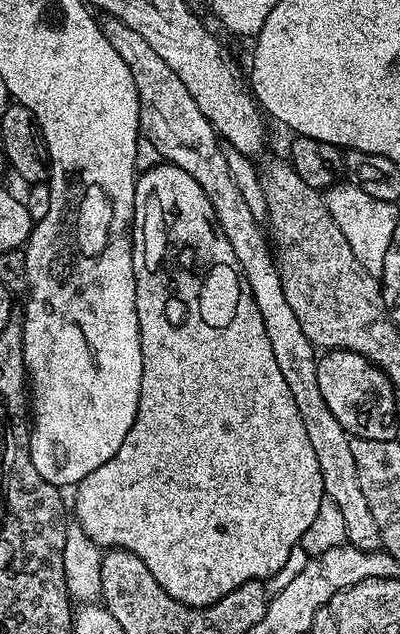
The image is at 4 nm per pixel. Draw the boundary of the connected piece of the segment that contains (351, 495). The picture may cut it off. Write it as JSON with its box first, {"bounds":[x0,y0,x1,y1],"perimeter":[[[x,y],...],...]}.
{"bounds":[103,17,382,550],"perimeter":[[[106,17],[103,22],[103,29],[107,40],[111,40],[115,52],[123,56],[127,68],[131,68],[131,76],[135,76],[135,88],[139,92],[139,120],[141,121],[140,133],[162,154],[166,163],[183,168],[195,181],[207,192],[207,200],[211,200],[211,208],[215,208],[217,213],[217,222],[221,226],[223,236],[227,244],[231,244],[231,252],[235,252],[235,260],[247,280],[251,284],[251,296],[255,296],[255,304],[259,307],[259,316],[263,316],[263,324],[267,327],[267,340],[271,340],[271,352],[275,352],[275,361],[279,363],[279,372],[283,372],[283,380],[287,380],[287,388],[291,388],[291,396],[295,396],[295,408],[299,408],[299,416],[303,416],[303,428],[307,428],[307,437],[311,440],[311,448],[315,448],[315,460],[319,460],[319,472],[323,476],[323,488],[325,496],[335,500],[339,504],[339,512],[343,516],[343,521],[347,527],[348,545],[359,548],[360,550],[379,550],[382,549],[381,537],[379,536],[379,524],[375,524],[375,516],[371,516],[371,508],[367,508],[367,496],[363,496],[363,488],[359,488],[359,472],[355,472],[355,456],[351,456],[351,444],[349,443],[351,435],[345,431],[343,424],[335,420],[335,415],[331,413],[331,408],[327,408],[322,394],[319,392],[319,376],[317,375],[318,351],[307,340],[303,328],[299,325],[299,319],[295,316],[295,311],[291,309],[291,304],[287,304],[287,296],[283,292],[283,280],[281,274],[277,271],[277,259],[271,251],[270,241],[263,231],[262,225],[251,216],[247,203],[243,201],[242,193],[239,192],[238,185],[235,184],[234,177],[231,176],[230,169],[227,168],[225,151],[219,136],[214,130],[213,125],[199,112],[199,104],[191,100],[191,92],[187,92],[183,80],[167,68],[167,63],[153,51],[151,44],[135,32],[135,28],[127,28],[118,18]]]}

